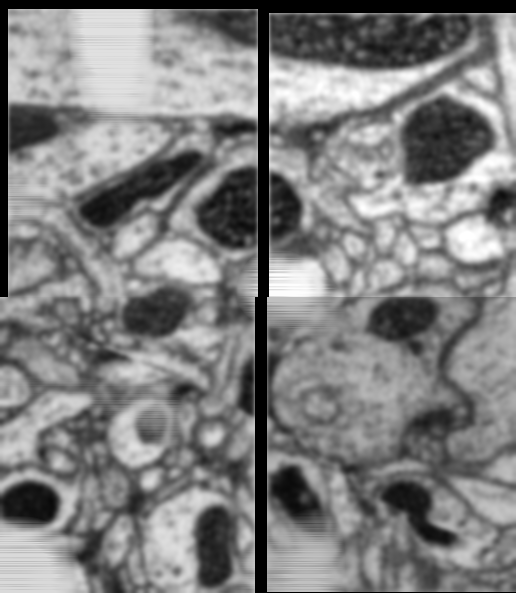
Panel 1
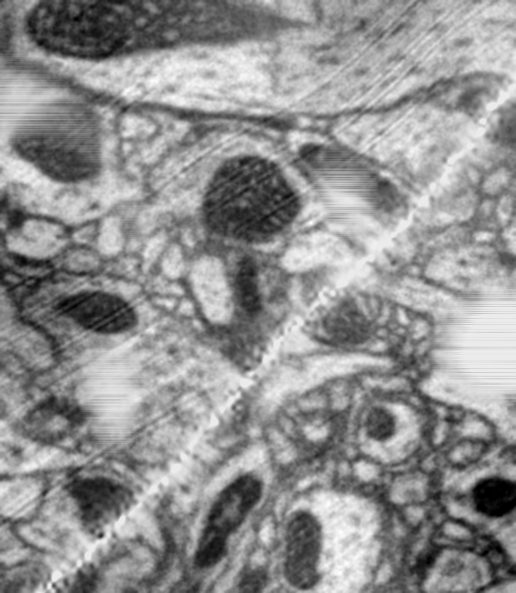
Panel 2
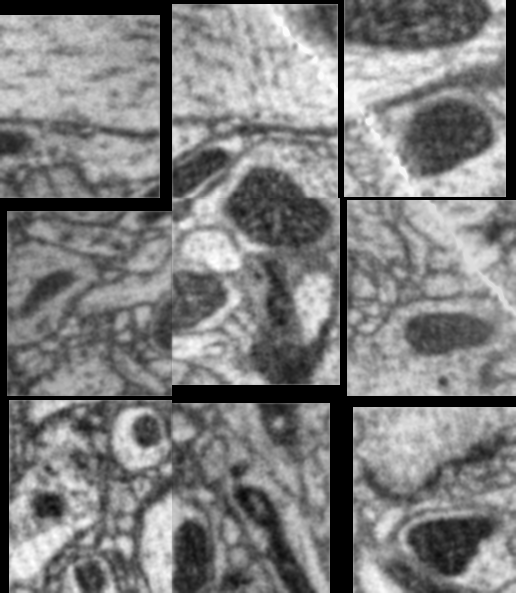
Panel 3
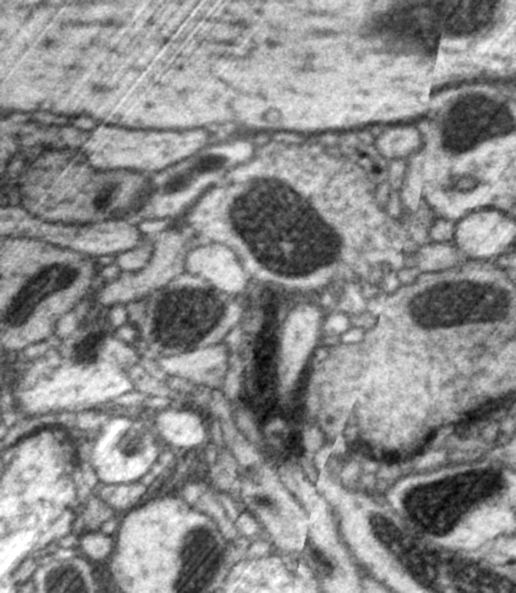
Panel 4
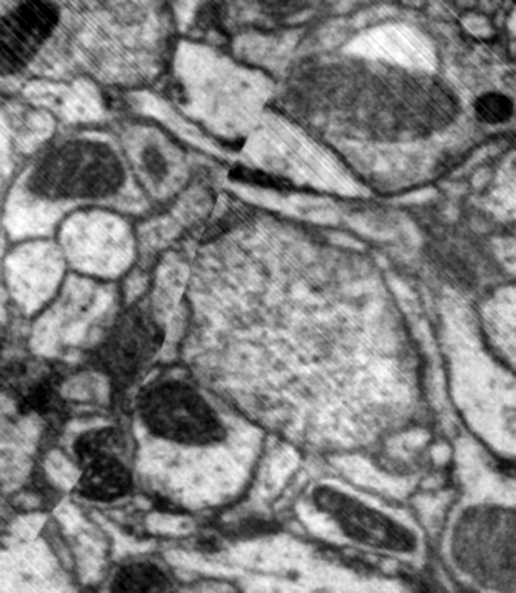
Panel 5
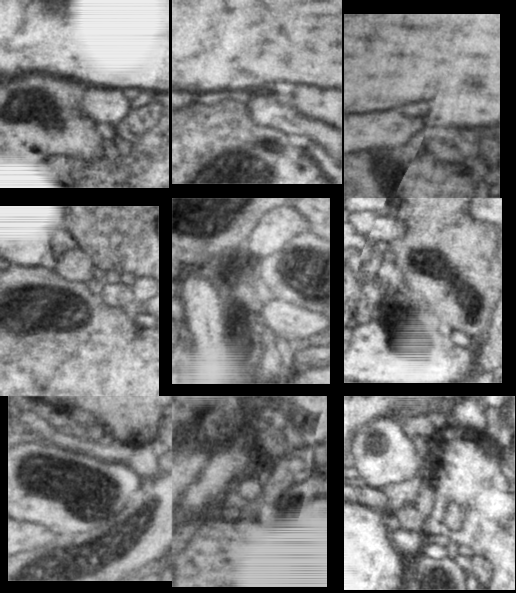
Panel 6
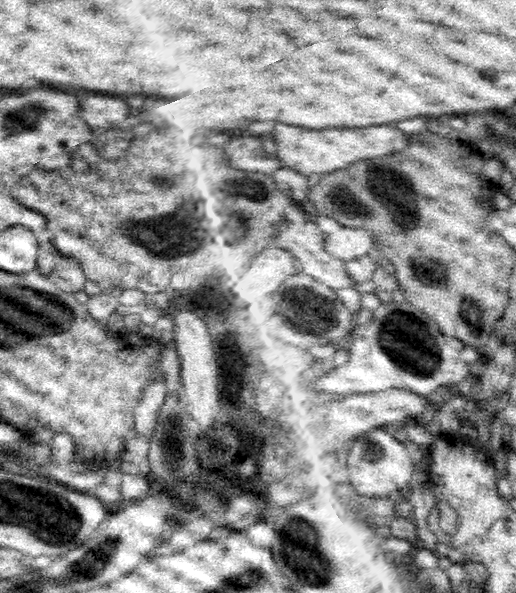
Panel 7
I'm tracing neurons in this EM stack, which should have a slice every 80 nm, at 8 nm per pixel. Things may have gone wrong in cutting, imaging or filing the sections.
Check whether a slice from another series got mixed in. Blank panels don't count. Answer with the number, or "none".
5

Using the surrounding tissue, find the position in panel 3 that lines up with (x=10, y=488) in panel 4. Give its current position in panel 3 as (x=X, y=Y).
(x=39, y=481)

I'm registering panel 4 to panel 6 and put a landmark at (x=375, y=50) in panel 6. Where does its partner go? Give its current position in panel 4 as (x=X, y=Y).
(x=124, y=63)

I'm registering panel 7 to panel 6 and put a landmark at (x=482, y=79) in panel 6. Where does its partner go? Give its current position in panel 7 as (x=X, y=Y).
(x=492, y=68)

